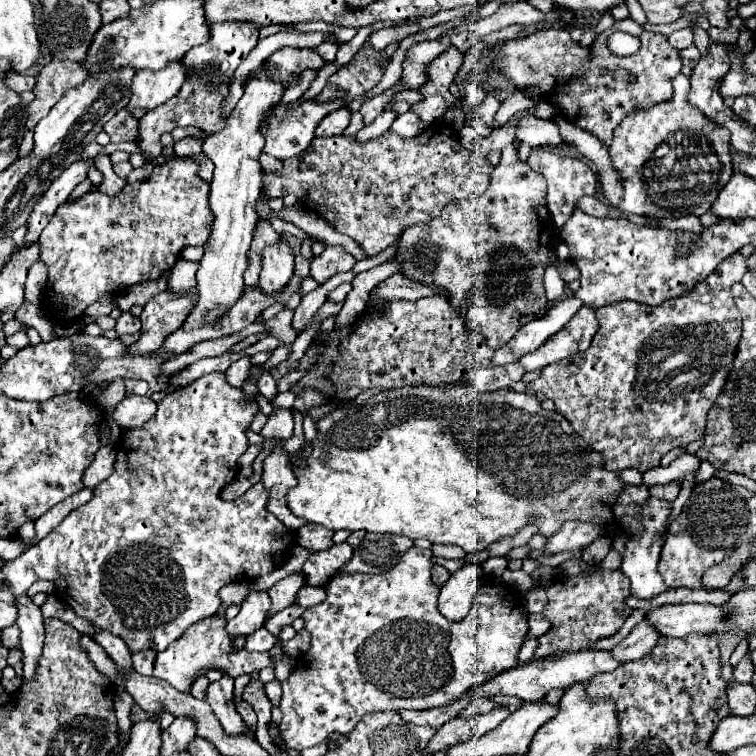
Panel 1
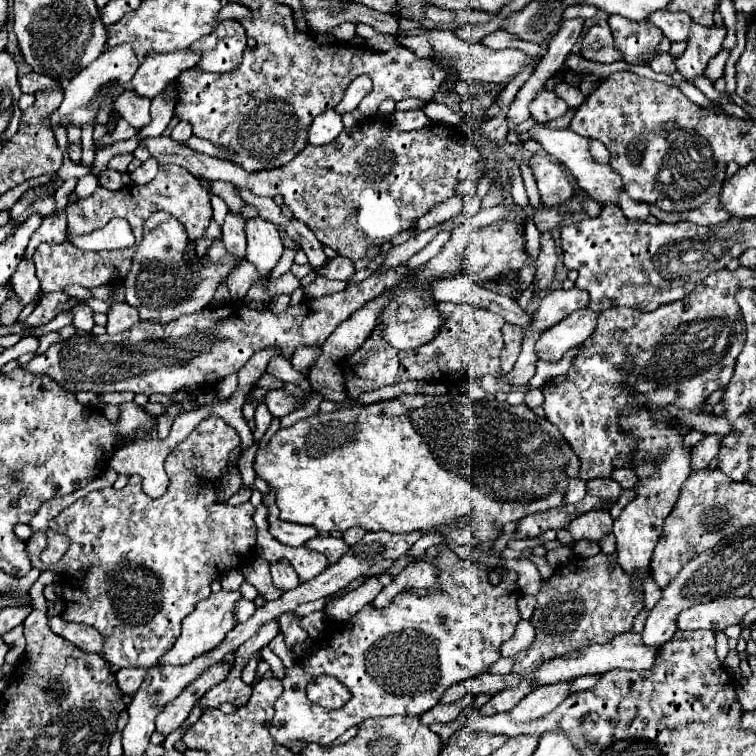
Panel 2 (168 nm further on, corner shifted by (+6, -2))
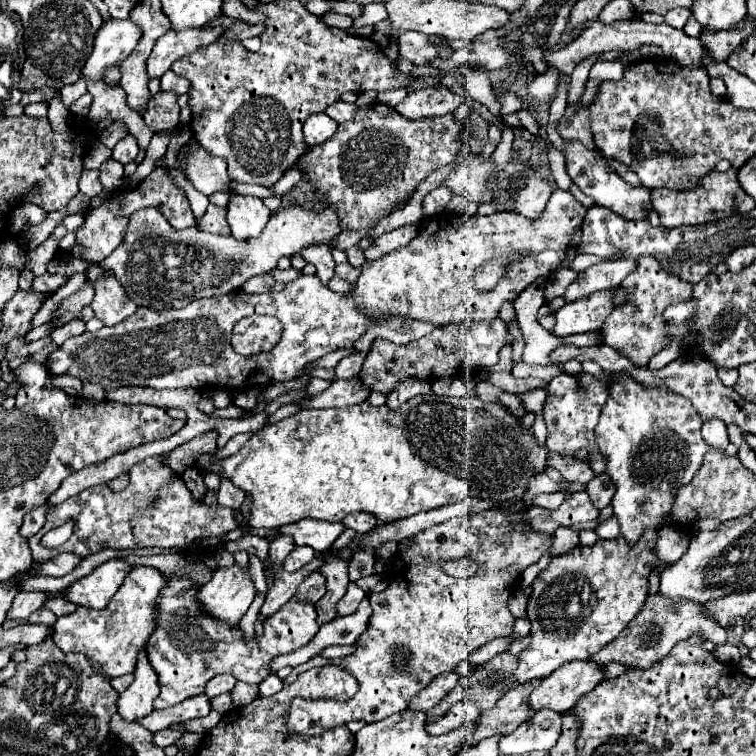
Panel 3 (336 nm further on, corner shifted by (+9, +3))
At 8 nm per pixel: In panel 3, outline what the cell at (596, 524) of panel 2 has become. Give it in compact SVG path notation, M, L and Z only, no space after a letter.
M603 473L603 475L597 475L597 477L587 485L587 493L589 493L593 505L597 505L597 509L603 509L603 507L607 507L607 505L611 503L611 497L613 497L613 493L615 493L615 485L613 485L613 481L611 481L609 477L605 477L605 473Z

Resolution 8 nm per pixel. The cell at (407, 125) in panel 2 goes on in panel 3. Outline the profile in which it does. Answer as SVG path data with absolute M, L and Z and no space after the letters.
M421 87L415 91L409 91L409 95L395 107L397 113L401 113L407 119L425 119L425 117L443 117L445 113L453 113L461 105L461 97L439 87Z

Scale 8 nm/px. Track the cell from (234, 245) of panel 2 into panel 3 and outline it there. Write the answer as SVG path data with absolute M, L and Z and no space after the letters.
M209 205L207 213L199 221L199 229L207 231L207 233L215 233L215 235L229 235L231 229L229 229L227 217L225 217L225 209Z

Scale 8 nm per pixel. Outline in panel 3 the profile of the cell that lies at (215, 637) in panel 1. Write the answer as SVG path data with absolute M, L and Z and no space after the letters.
M233 565L213 573L213 579L199 589L197 603L215 621L237 625L249 609L255 593L257 589L253 587L249 573Z

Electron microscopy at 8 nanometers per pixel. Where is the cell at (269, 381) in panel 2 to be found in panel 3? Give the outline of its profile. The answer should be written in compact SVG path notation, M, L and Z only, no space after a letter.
M355 348L351 349L338 349L336 351L333 351L320 359L308 364L303 372L302 375L310 374L311 371L313 371L316 368L322 367L322 368L335 368L337 363L343 359L343 357L347 357L349 355L352 355L353 353L356 353Z

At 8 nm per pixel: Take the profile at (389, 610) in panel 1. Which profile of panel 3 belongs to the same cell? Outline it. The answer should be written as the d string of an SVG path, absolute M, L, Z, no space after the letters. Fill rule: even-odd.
M489 509L455 517L453 521L445 521L415 535L411 539L413 545L405 551L405 577L393 581L383 593L371 593L373 615L367 631L357 639L355 651L345 659L333 661L316 655L307 663L293 667L293 673L285 679L285 685L291 685L297 675L309 667L335 663L357 677L357 695L347 701L307 701L295 697L287 709L287 729L313 737L349 721L383 721L407 709L409 701L437 675L453 671L487 641L509 635L515 621L507 607L511 589L521 571L539 561L551 547L551 535L539 535L521 523L509 529L511 519L513 515L505 515L505 509ZM463 555L475 559L475 575L467 579L447 577L439 563Z

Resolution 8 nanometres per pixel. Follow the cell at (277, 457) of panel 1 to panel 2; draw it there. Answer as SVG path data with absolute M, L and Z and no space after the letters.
M270 490L270 494L264 498L264 504L268 508L268 520L270 520L270 534L286 544L286 546L292 546L292 548L298 548L298 546L304 546L308 540L320 536L320 532L312 526L292 526L288 522L280 522L278 520L278 510L276 510L276 504L274 504L274 494Z

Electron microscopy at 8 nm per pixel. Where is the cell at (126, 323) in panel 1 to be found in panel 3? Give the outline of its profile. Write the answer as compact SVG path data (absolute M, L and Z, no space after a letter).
M89 263L85 275L95 289L91 309L95 311L95 317L101 319L105 325L117 325L137 311L137 305L127 297L119 281L111 275L105 275L103 267L99 267L97 263Z

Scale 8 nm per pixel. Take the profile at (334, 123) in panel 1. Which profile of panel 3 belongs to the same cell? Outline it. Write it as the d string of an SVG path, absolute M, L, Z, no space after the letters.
M313 113L303 125L305 143L309 147L325 143L327 139L331 139L335 135L335 131L337 131L337 123L327 113Z

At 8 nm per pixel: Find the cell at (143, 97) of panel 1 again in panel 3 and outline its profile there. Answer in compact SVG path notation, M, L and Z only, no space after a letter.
M185 29L185 31L167 31L163 37L157 39L149 59L147 59L147 73L149 79L159 79L165 71L171 69L175 61L181 57L205 49L219 39L223 29Z

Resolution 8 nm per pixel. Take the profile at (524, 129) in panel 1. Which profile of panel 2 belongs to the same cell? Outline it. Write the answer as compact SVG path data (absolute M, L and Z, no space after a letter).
M542 124L532 126L530 136L534 140L538 140L542 144L542 148L554 156L562 166L566 166L570 170L570 174L576 178L580 190L584 190L590 198L594 198L598 204L618 204L620 200L620 192L624 190L624 182L620 178L620 174L616 174L616 170L610 164L600 164L594 160L594 156L590 154L590 140L572 132L570 128L566 130L550 130L544 128Z

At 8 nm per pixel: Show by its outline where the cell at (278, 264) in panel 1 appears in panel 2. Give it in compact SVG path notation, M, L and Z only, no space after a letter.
M256 216L246 220L246 260L252 262L260 272L270 272L282 256L282 240L278 228Z

